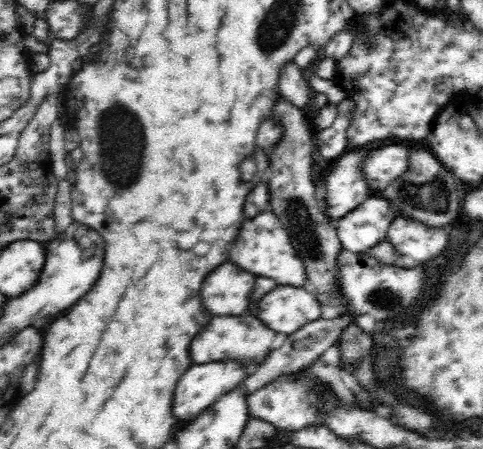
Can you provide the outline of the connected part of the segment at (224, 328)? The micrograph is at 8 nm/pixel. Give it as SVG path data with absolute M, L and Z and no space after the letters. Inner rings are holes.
M250 312L238 316L212 317L190 341L189 355L192 365L202 365L221 360L238 359L253 371L271 351L272 340L277 332Z

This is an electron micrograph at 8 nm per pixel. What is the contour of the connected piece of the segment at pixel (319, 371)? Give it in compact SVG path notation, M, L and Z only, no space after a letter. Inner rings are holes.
M318 358L305 366L299 373L279 376L270 384L256 390L254 394L247 395L250 415L274 424L279 431L283 432L303 430L307 426L324 426L326 417L329 416L323 412L325 408L324 394L328 390L336 405L348 406L348 409L352 409L358 404L354 392L346 386L342 376L344 376L344 372L338 365L326 363Z

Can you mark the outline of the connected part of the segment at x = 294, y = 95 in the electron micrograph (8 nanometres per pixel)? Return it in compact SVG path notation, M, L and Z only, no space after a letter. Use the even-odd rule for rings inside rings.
M294 61L286 62L282 68L277 70L277 75L278 91L295 107L304 108L310 102L312 88L301 76L301 67Z

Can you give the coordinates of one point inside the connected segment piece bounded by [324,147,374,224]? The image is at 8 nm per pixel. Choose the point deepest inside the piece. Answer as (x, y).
(346, 190)

